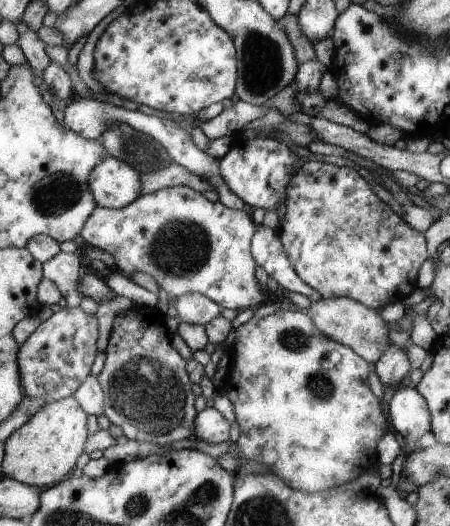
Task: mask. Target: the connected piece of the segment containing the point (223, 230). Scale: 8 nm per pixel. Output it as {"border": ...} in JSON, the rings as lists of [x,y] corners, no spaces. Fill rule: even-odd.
{"border":[[[173,186],[158,189],[157,191],[146,193],[137,198],[132,205],[122,207],[121,209],[109,209],[106,207],[98,207],[95,212],[90,216],[84,230],[82,230],[82,236],[86,242],[86,247],[93,247],[94,249],[101,248],[106,250],[114,256],[116,266],[121,270],[120,272],[130,276],[133,272],[143,272],[152,275],[158,284],[164,289],[167,294],[179,297],[186,293],[200,293],[207,296],[210,300],[213,300],[216,304],[219,304],[223,309],[245,310],[246,308],[257,309],[258,304],[262,304],[266,300],[266,289],[258,284],[254,272],[256,272],[256,260],[253,254],[250,254],[250,240],[256,232],[256,226],[250,218],[250,213],[244,211],[235,211],[227,206],[224,206],[220,201],[211,202],[206,199],[201,192],[195,191],[187,186]]]}

